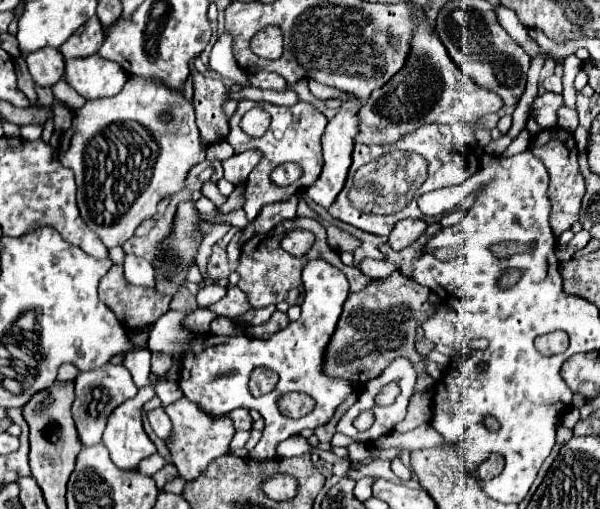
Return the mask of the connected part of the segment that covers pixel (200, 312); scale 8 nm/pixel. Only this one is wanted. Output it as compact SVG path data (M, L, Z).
M197 309L195 313L189 313L185 319L185 329L193 329L193 333L209 333L209 323L217 315L211 313L209 309Z

